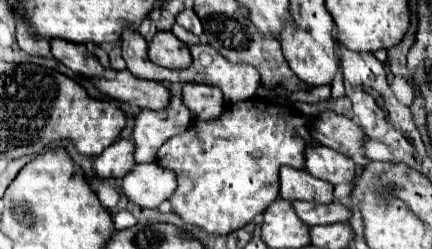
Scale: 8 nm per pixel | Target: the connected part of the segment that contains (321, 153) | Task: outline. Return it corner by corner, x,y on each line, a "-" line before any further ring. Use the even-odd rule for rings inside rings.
312,146
306,150
306,170
330,184
352,182
356,178
354,160
326,146

